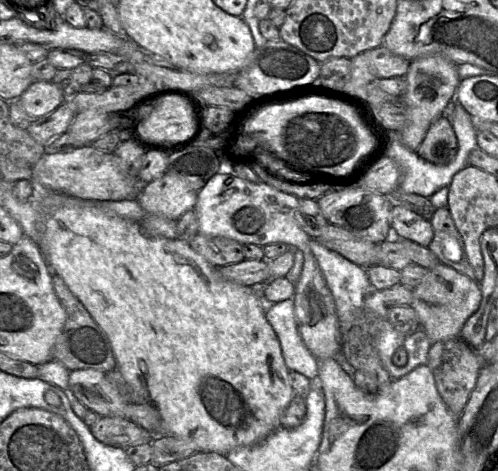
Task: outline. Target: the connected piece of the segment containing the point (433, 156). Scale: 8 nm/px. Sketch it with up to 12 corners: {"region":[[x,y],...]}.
{"region":[[440,116],[416,153],[438,166],[456,157],[451,121]]}

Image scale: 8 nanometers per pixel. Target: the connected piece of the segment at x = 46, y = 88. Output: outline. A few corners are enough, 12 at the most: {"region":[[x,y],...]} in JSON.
{"region":[[33,81],[17,99],[32,118],[64,102],[52,81]]}

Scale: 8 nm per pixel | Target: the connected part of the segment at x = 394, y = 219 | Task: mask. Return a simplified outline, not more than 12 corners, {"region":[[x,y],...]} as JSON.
{"region":[[400,203],[391,210],[392,234],[424,247],[431,222]]}

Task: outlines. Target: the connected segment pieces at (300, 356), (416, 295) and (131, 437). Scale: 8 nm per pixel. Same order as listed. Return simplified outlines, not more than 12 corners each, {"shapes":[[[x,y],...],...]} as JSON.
{"shapes":[[[293,299],[268,303],[265,316],[288,369],[310,380],[319,360],[299,333]],[[439,263],[411,307],[434,343],[458,338],[480,285]],[[101,417],[89,428],[123,449],[154,440],[125,417]]]}

